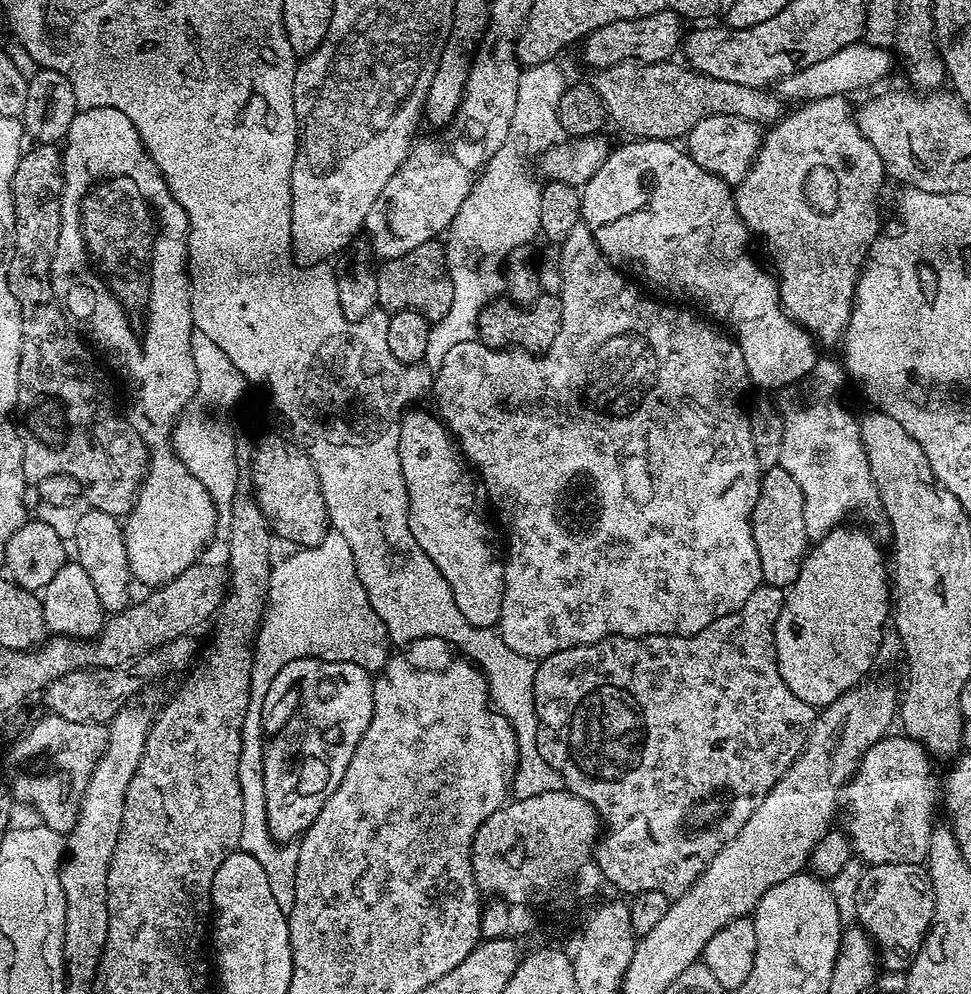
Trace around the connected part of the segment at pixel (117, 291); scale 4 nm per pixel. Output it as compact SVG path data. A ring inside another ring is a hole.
M88 108L77 111L74 122L70 122L70 130L62 148L62 155L64 157L64 193L60 199L58 246L52 263L52 290L62 301L62 307L74 321L75 327L93 345L96 343L112 359L113 366L120 371L120 376L124 379L125 386L128 387L126 423L134 433L135 439L139 440L146 449L146 471L139 481L139 491L135 493L134 503L127 509L128 521L124 520L122 524L124 550L128 559L129 573L135 579L137 576L144 584L152 584L148 586L159 586L167 584L169 580L173 580L175 576L185 572L191 564L197 563L203 557L200 555L203 554L204 547L211 542L212 535L216 532L216 516L218 517L216 503L210 498L206 488L186 470L186 466L179 460L172 448L172 431L176 429L176 421L184 415L185 408L192 403L192 397L196 395L196 387L198 387L198 370L194 370L194 358L190 354L190 338L194 325L192 323L192 297L188 290L188 220L184 217L184 211L177 207L175 200L168 195L168 188L164 185L160 173L152 167L152 162L149 160L147 152L144 151L140 135L134 130L130 118L126 118L126 114L122 114L122 110ZM159 476L164 476L164 480L168 484L178 483L181 476L184 479L184 488L152 488L152 483Z

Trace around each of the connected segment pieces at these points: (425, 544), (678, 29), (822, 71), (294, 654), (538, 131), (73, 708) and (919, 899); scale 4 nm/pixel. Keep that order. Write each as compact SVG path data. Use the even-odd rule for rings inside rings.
M413 410L405 411L404 415L400 417L400 433L398 434L398 458L400 459L402 478L406 482L410 534L414 534L414 542L418 542L418 546L422 546L426 558L430 558L430 562L434 562L434 566L438 566L442 578L446 578L446 582L454 594L454 602L458 606L462 618L466 618L466 622L475 628L496 628L500 623L500 611L502 610L502 594L504 593L504 561L501 553L496 553L496 536L492 533L491 522L488 521L488 512L490 516L489 501L482 495L481 485L478 483L473 469L466 463L465 457L462 455L457 441L454 439L452 433L448 431L444 421L440 419L439 415L432 413L431 416L428 412L412 411Z
M655 12L649 16L639 16L637 20L623 20L622 22L610 22L606 26L599 28L597 32L591 32L583 41L584 60L592 67L592 70L609 68L611 64L622 64L625 62L635 62L638 64L663 64L671 61L672 56L677 55L682 41L686 36L686 28L683 28L681 17L675 12Z
M865 42L851 44L838 50L838 54L832 54L830 58L816 62L814 66L806 66L806 70L798 70L798 74L790 74L786 78L777 80L774 91L785 102L791 100L807 102L856 92L859 88L868 88L871 84L878 83L887 74L892 64L890 54L887 49L875 48Z
M337 535L334 542L336 548L321 546L318 548L300 548L293 556L284 560L284 573L279 573L274 587L270 592L270 607L266 619L254 636L254 655L252 658L252 673L248 687L248 705L244 711L244 721L240 730L240 757L238 762L238 782L240 789L246 794L259 793L264 782L264 695L270 690L270 682L292 660L302 660L309 655L308 644L324 662L339 662L345 660L351 664L362 666L370 674L379 673L388 663L390 637L382 618L376 616L374 606L370 606L370 598L362 586L356 573L354 554L350 550L350 542Z
M556 62L534 64L525 67L518 78L517 101L514 116L510 121L507 140L501 140L498 148L487 157L482 171L475 177L468 197L462 202L451 225L446 231L446 263L448 265L448 281L452 284L452 301L446 314L430 327L430 339L426 342L426 354L423 363L435 370L442 366L442 358L446 358L453 346L458 342L470 342L477 339L480 326L480 315L487 304L497 299L502 292L502 273L504 265L508 263L508 255L518 246L532 244L540 236L540 219L538 206L540 205L539 185L532 186L532 176L528 173L528 160L539 157L548 152L550 142L555 141L556 135L561 135L558 106L559 99L566 87L564 72Z
M132 666L83 668L74 670L70 674L62 674L62 678L50 682L42 693L42 699L48 703L47 711L51 715L66 718L66 722L86 722L107 726L143 684L146 684L145 677Z
M873 864L865 867L856 895L855 919L858 921L859 927L871 937L872 943L882 957L883 967L887 971L905 971L913 958L920 953L920 947L924 944L924 935L928 933L928 927L934 918L935 905L936 895L932 893L932 881L922 871L921 865Z

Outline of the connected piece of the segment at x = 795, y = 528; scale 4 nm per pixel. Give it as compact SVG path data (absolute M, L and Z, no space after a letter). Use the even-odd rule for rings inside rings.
M782 467L771 468L760 477L758 502L752 511L752 533L754 546L758 546L763 583L785 590L791 588L810 551L810 541L806 534L802 490Z

